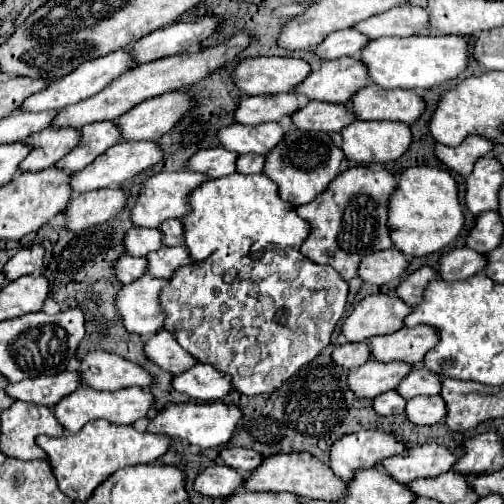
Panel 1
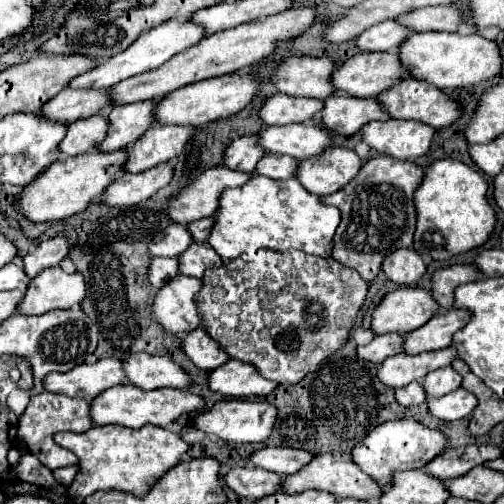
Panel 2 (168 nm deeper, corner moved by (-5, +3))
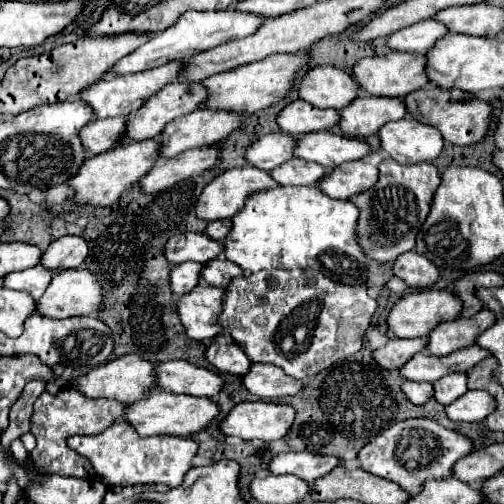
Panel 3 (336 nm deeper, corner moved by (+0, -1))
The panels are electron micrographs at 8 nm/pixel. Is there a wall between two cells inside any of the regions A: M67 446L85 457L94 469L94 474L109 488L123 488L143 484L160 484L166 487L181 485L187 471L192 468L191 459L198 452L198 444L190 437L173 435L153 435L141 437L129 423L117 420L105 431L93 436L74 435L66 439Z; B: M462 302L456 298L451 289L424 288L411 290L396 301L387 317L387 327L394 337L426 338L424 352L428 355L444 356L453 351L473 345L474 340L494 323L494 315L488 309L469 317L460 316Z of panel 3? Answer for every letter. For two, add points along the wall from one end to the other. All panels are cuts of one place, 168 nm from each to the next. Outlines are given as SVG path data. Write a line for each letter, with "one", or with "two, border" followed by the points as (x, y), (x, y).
A: one
B: two, border (459, 316), (440, 322), (426, 337)

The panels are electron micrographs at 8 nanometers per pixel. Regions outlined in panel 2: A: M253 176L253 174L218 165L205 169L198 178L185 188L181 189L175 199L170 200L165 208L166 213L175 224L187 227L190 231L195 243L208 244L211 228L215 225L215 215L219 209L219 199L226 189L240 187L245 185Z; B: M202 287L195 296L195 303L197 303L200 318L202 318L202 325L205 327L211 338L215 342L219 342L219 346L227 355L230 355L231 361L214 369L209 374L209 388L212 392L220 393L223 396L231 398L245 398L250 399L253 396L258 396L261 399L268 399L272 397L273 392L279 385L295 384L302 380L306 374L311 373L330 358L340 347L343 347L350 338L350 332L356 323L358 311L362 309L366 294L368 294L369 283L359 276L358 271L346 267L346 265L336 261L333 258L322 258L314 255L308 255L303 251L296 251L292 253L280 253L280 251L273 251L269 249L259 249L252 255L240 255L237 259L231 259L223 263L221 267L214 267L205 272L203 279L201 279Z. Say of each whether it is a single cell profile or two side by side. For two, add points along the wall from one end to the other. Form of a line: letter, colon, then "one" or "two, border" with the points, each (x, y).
A: two, border (212, 216), (205, 216), (194, 220), (187, 226)
B: two, border (231, 358), (251, 363), (266, 378), (280, 384)

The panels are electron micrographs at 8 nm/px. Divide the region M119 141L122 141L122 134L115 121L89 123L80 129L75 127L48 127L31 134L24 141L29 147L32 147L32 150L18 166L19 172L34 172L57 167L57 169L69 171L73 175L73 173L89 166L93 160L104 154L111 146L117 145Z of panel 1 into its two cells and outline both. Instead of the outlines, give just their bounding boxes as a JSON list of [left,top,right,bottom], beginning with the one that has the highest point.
[[54,121,122,173],[19,127,80,172]]

